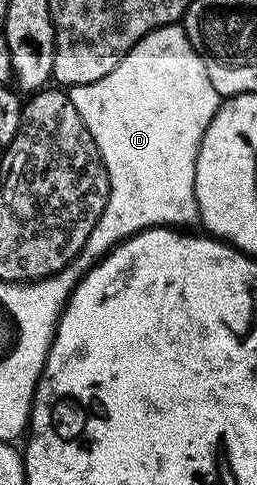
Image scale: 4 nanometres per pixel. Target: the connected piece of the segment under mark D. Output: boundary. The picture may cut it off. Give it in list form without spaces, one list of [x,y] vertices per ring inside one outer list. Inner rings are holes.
[[[175,26],[173,28],[156,29],[152,34],[144,37],[126,55],[124,62],[120,62],[120,66],[116,66],[116,70],[112,70],[112,74],[108,74],[108,78],[88,86],[69,89],[69,93],[76,110],[80,110],[80,118],[84,118],[84,126],[88,126],[92,138],[96,138],[96,146],[104,158],[106,169],[110,175],[110,184],[187,184],[192,191],[196,190],[200,171],[200,159],[198,160],[198,156],[201,157],[203,155],[202,143],[206,137],[208,126],[212,126],[212,122],[216,118],[216,114],[219,108],[222,107],[224,100],[223,97],[219,96],[216,86],[212,86],[212,78],[208,78],[208,70],[204,66],[200,54],[187,38],[185,27]]]

